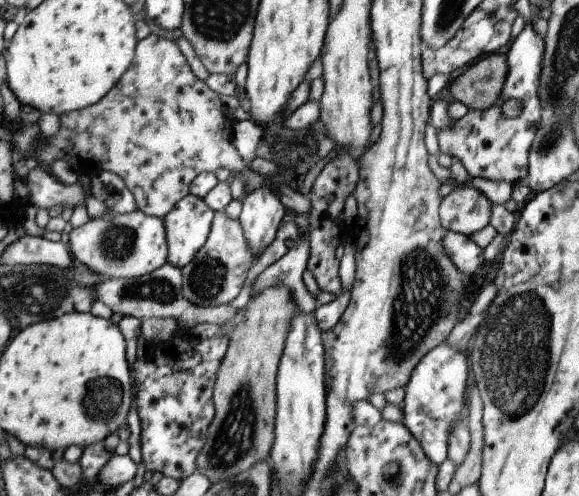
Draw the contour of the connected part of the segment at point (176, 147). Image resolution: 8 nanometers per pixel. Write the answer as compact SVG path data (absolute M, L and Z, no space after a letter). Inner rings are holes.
M150 33L137 42L131 65L111 90L94 105L59 116L57 133L46 140L41 137L31 157L45 170L61 160L79 176L109 171L125 183L138 211L162 220L179 199L189 194L189 185L198 172L214 174L216 169L227 169L239 177L242 190L247 194L269 181L269 177L259 175L244 164L232 145L233 120L223 111L225 107L220 97L193 75L175 42Z

